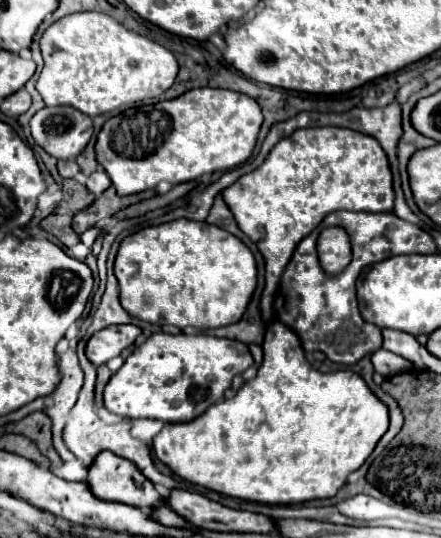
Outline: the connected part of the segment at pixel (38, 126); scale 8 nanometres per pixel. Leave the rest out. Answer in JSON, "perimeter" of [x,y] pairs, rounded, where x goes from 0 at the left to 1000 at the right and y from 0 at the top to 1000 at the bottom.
{"perimeter":[[[98,199],[70,217],[70,251],[125,296],[170,296],[202,266],[211,229],[166,199]]]}

